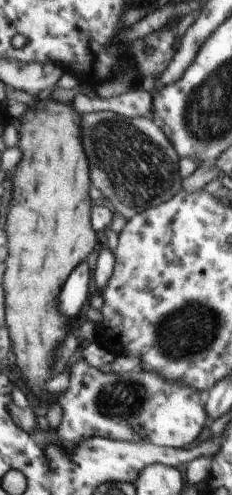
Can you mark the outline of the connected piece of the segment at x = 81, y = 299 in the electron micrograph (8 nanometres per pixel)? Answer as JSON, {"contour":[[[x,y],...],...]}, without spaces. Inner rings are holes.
{"contour":[[[82,261],[66,279],[64,287],[58,295],[58,311],[66,317],[79,316],[89,303],[90,295],[90,267]]]}

